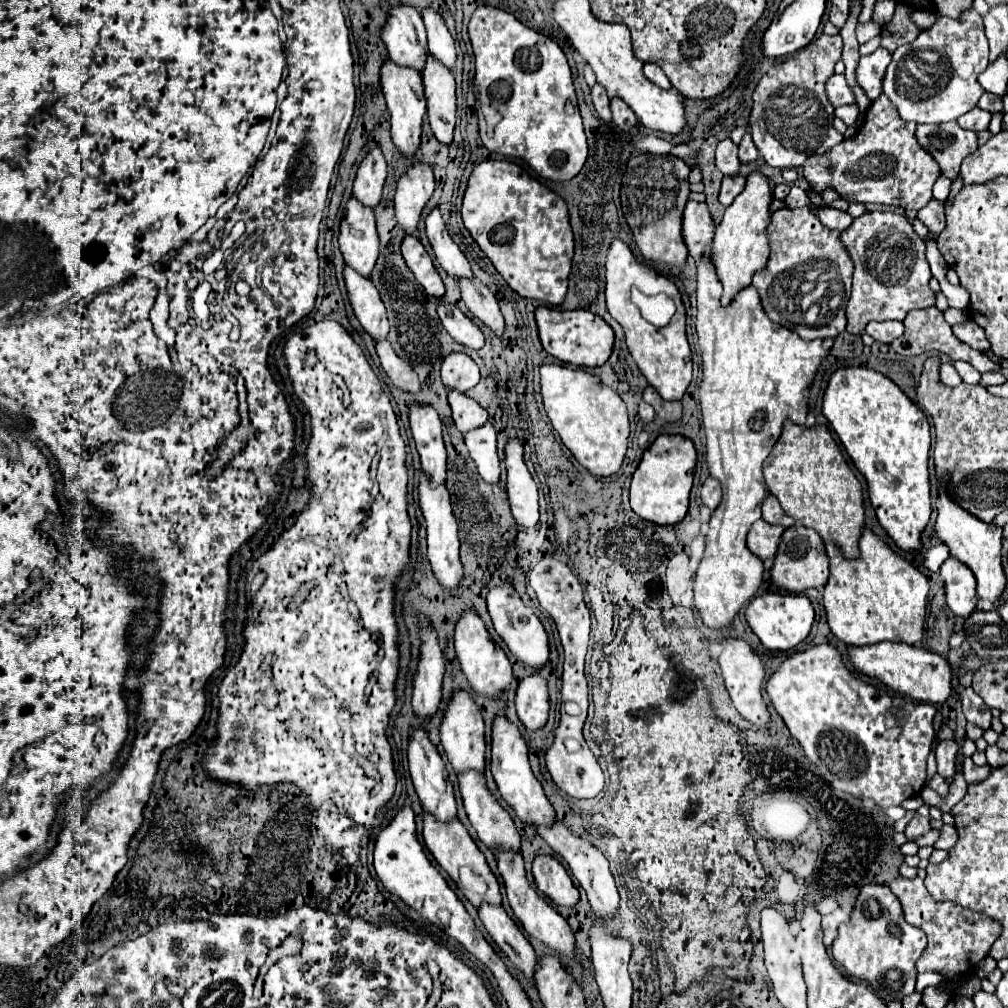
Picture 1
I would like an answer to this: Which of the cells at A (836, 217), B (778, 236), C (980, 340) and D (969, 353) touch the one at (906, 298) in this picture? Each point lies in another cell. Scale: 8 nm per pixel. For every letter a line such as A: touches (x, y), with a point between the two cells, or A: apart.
A: touches (848, 225)
B: touches (852, 277)
C: apart
D: touches (916, 309)

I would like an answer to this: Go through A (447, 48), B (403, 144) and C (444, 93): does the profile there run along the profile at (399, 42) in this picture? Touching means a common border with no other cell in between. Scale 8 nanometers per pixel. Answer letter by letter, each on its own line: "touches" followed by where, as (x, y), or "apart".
A: touches (425, 31)
B: touches (404, 66)
C: touches (425, 65)

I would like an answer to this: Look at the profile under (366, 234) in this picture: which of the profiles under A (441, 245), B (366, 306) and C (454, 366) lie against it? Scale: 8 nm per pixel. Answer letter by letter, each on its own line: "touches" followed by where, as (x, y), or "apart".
A: apart
B: touches (357, 271)
C: apart

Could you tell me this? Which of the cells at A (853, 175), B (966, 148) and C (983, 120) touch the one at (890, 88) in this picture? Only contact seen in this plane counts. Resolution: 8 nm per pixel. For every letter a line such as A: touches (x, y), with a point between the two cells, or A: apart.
A: touches (897, 110)
B: touches (936, 123)
C: touches (965, 112)

